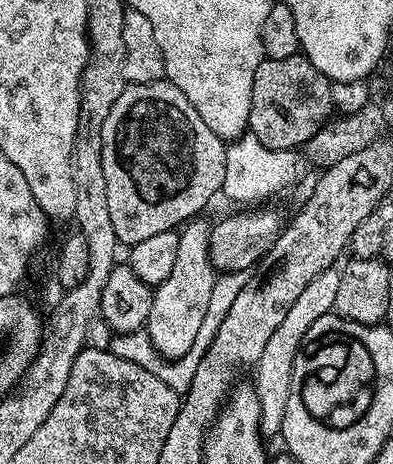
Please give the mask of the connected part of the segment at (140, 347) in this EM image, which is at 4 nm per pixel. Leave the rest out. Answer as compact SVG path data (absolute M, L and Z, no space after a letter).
M234 270L221 272L214 280L212 294L208 299L207 312L200 321L200 327L197 330L196 338L192 341L192 347L183 357L165 360L154 347L149 346L149 335L143 330L133 331L132 333L113 334L108 343L108 349L114 356L122 357L125 360L132 361L141 368L148 369L154 376L163 381L164 385L168 385L173 392L179 395L186 394L188 387L192 385L192 380L196 375L197 366L200 365L200 357L204 355L212 340L216 337L216 332L220 329L220 324L227 317L228 312L232 309L232 304L236 301L237 294L251 280L253 270Z

